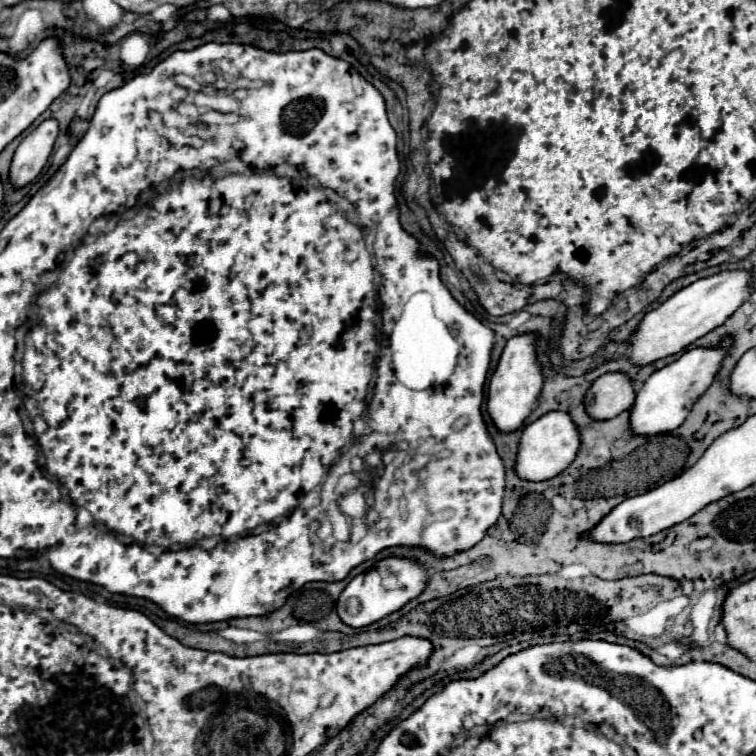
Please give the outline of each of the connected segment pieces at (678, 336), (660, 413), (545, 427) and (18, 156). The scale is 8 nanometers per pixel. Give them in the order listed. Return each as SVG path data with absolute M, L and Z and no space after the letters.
M722 270L714 276L700 278L694 284L682 288L656 310L648 312L638 326L638 332L630 336L630 360L636 366L652 364L658 358L686 350L692 342L722 326L754 292L754 276L750 270Z
M724 336L716 346L706 346L706 348L690 348L686 350L676 362L664 366L662 370L656 370L644 386L636 392L636 402L630 408L630 426L634 428L634 434L664 434L676 430L686 416L692 410L692 388L694 388L694 398L702 392L704 382L712 382L722 368L724 358L730 354L734 340L730 336Z
M548 412L536 422L522 428L522 440L520 440L520 450L516 458L516 472L520 478L532 480L532 482L554 478L574 462L578 448L580 448L580 434L572 416L568 412Z
M48 118L20 142L10 166L10 180L16 188L26 186L42 172L48 162L48 156L52 154L58 130L58 120Z

